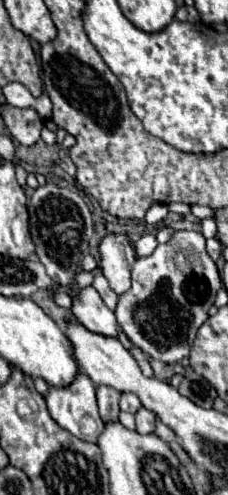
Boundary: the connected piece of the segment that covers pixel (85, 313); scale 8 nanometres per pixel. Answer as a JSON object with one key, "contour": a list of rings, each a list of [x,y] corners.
{"contour":[[[92,285],[80,291],[80,301],[72,301],[72,313],[86,329],[94,333],[108,335],[108,337],[118,335],[120,327],[116,323],[114,311],[110,311],[104,305],[104,301],[96,293],[96,289],[92,289]]]}

